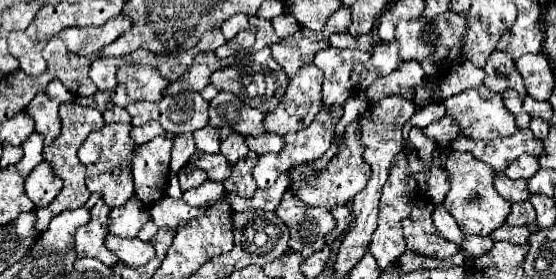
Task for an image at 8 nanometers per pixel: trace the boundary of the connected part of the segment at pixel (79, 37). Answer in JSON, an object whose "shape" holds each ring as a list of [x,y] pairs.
{"shape":[[[118,16],[98,28],[64,28],[60,32],[60,38],[68,46],[68,50],[96,60],[98,52],[106,44],[114,42],[114,38],[118,38],[130,26],[132,26],[132,22],[128,18]]]}

